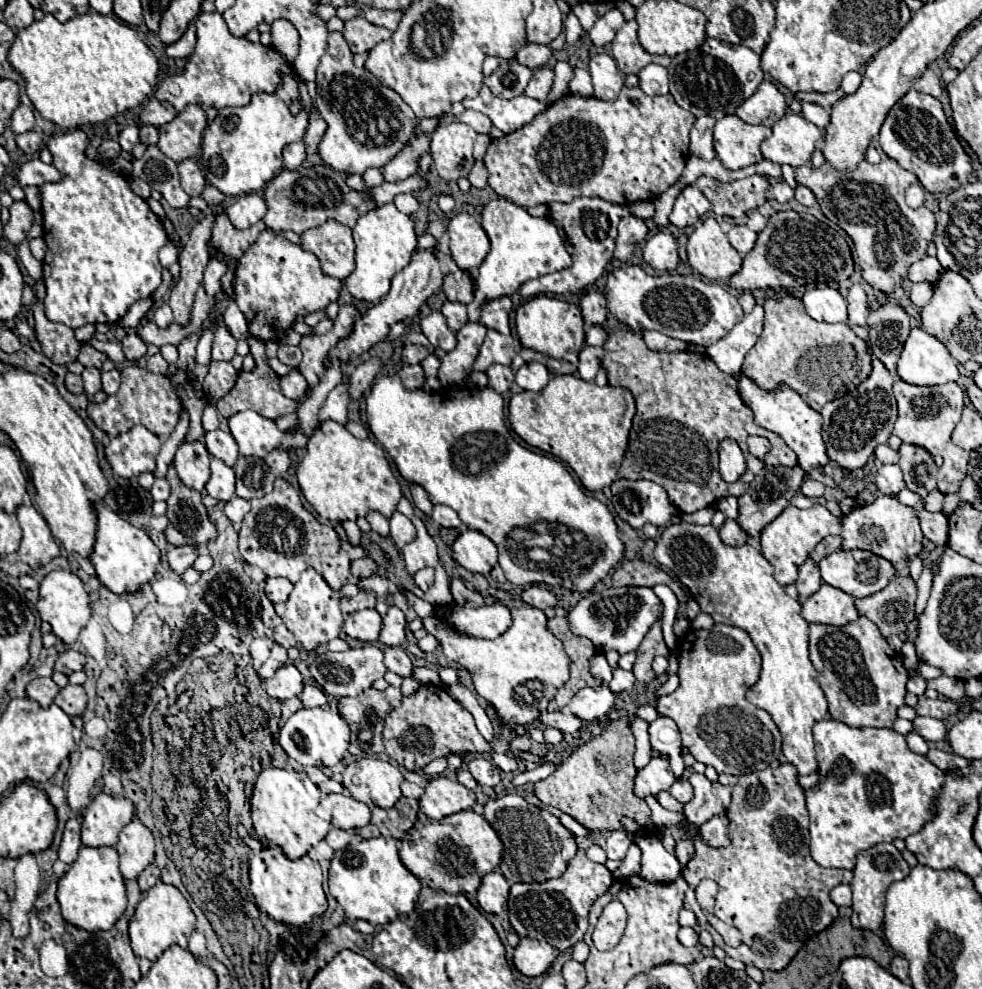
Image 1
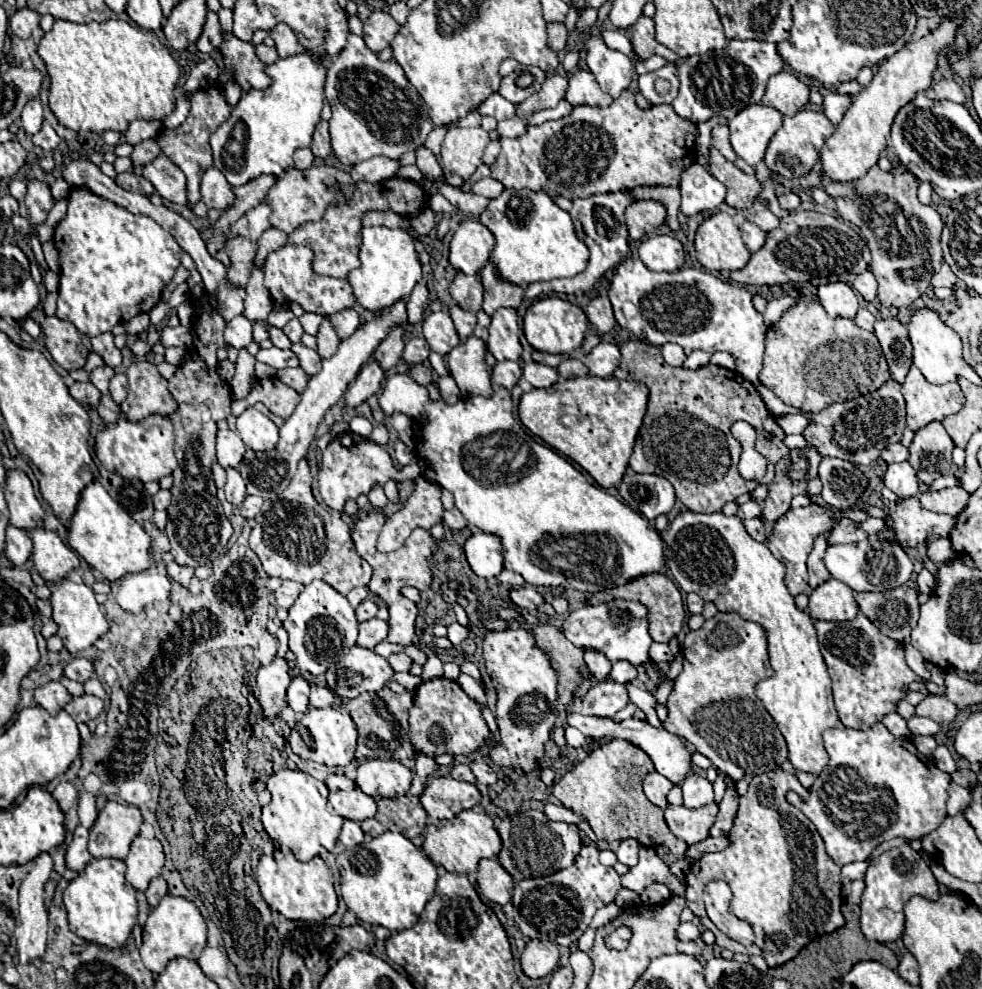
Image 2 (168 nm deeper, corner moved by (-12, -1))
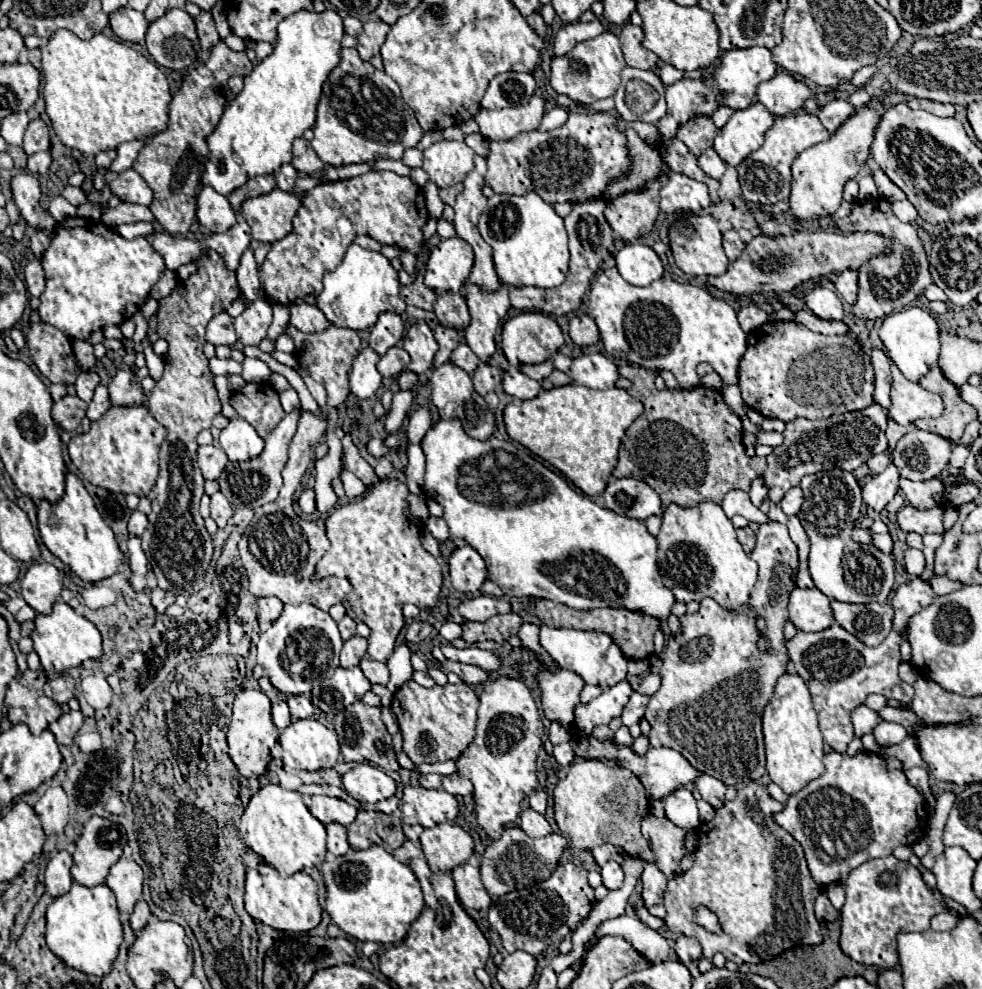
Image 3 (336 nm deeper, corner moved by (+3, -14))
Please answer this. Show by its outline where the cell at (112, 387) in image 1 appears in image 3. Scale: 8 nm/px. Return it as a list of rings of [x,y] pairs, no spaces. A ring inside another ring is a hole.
[[[98,384],[96,386],[96,392],[94,392],[94,398],[92,402],[88,404],[88,410],[86,410],[86,416],[90,420],[98,420],[100,416],[104,416],[110,408],[110,396],[108,396],[108,388],[104,384]]]

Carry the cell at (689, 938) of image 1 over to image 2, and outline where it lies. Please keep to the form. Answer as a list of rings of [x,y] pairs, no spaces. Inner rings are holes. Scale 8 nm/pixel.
[[[681,923],[677,929],[677,937],[681,941],[697,941],[701,937],[701,931],[697,929],[695,923]]]

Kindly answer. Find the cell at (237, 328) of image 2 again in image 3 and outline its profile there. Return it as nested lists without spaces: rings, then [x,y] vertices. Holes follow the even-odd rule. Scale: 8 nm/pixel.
[[[220,312],[216,314],[206,328],[206,340],[212,342],[214,346],[218,344],[226,344],[226,346],[234,346],[236,344],[236,332],[232,328],[234,318],[228,316],[228,312]]]

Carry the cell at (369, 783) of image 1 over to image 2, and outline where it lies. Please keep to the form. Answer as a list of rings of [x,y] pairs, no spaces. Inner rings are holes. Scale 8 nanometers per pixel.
[[[371,759],[357,767],[355,783],[369,797],[395,799],[409,791],[413,773],[395,759]]]

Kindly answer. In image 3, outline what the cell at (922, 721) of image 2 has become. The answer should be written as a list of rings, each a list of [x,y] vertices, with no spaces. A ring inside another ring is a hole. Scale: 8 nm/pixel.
[[[880,722],[880,724],[874,726],[872,736],[880,746],[892,746],[892,744],[900,744],[908,736],[908,732],[906,732],[906,728],[902,724]]]

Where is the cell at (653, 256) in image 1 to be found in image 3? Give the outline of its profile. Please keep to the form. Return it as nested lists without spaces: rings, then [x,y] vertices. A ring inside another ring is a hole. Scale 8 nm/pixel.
[[[626,244],[620,248],[616,254],[616,268],[632,286],[648,286],[664,276],[664,266],[658,254],[644,244]]]

